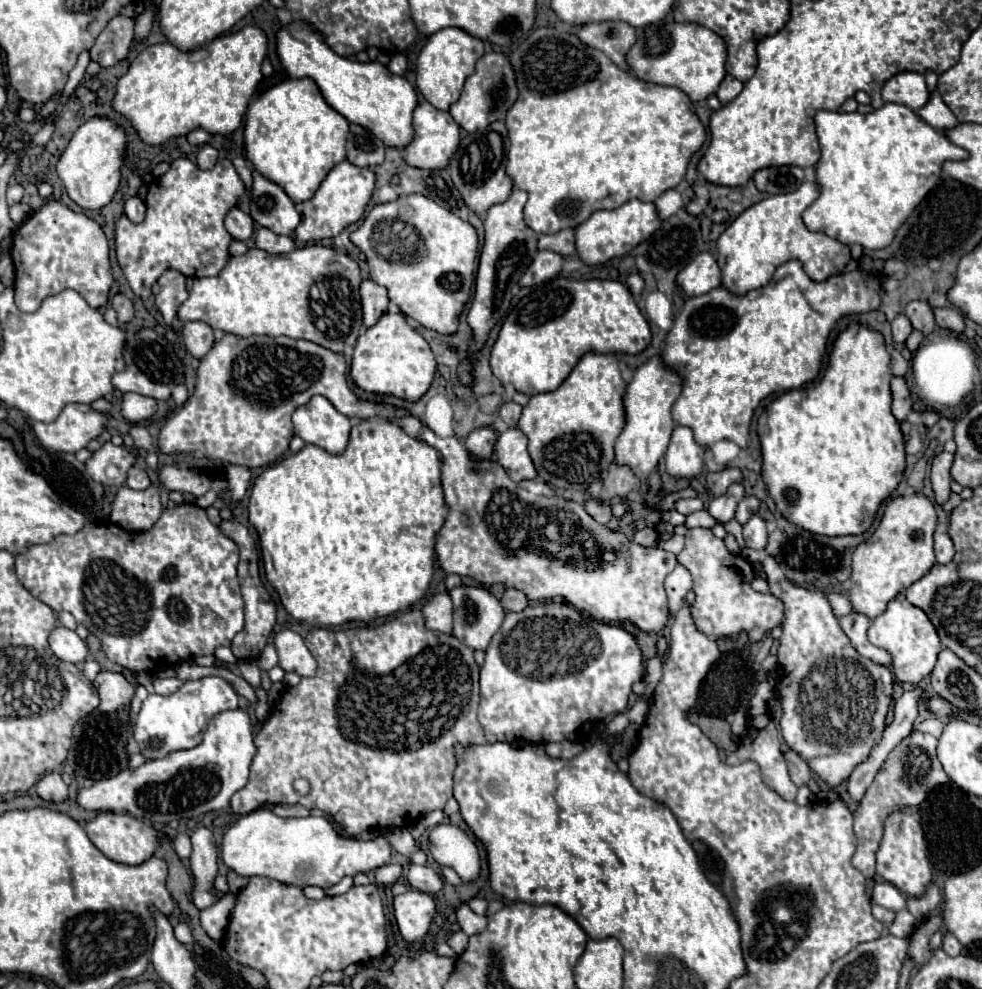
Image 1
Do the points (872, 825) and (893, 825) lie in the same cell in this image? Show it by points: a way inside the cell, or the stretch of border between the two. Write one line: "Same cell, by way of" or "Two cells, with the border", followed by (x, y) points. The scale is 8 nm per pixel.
Two cells, with the border (876, 878), (876, 852), (878, 851), (882, 839), (884, 820), (895, 809), (899, 809), (899, 807), (903, 806), (907, 807), (909, 813), (918, 812)

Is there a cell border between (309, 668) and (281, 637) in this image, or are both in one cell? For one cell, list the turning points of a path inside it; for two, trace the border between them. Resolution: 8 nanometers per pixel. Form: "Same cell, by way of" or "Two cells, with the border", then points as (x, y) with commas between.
Same cell, by way of (303, 652), (291, 640)

